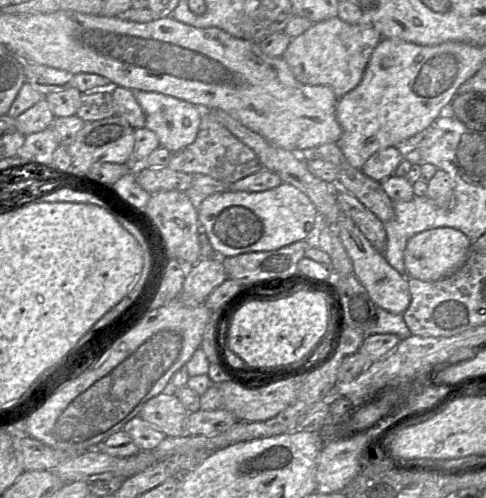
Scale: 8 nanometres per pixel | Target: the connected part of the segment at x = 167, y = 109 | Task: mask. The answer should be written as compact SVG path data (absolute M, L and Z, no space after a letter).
M132 91L145 114L145 127L157 135L161 147L173 153L195 141L202 119L202 109L200 107L158 92Z

